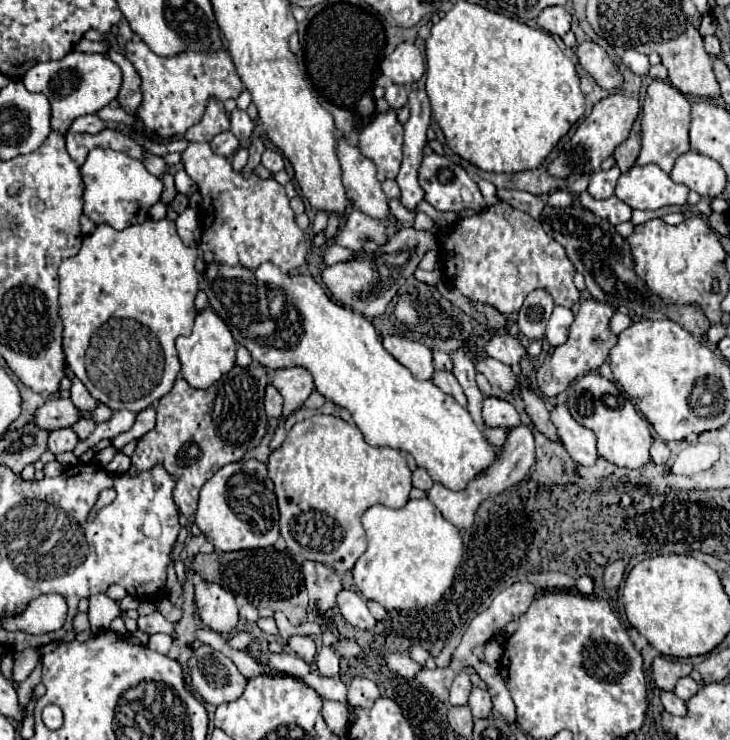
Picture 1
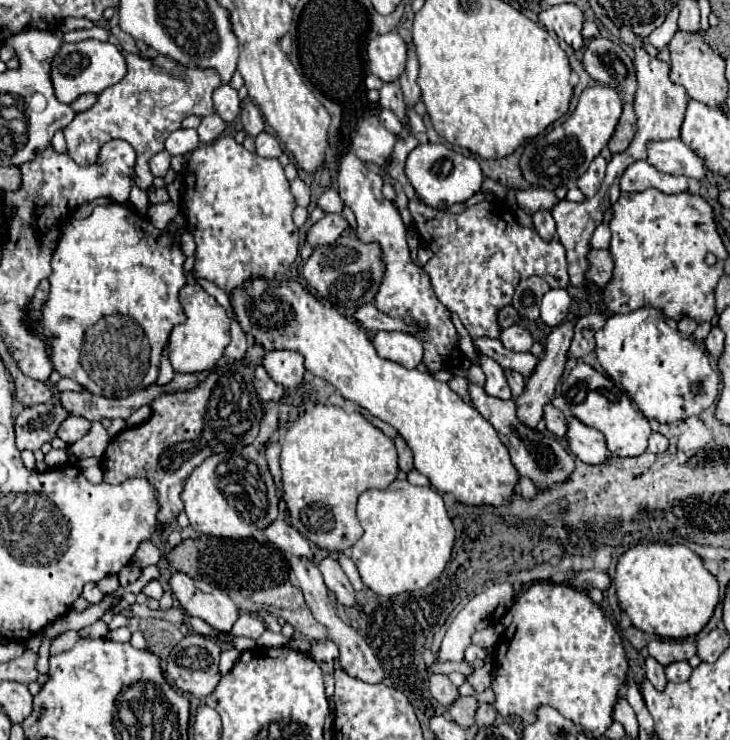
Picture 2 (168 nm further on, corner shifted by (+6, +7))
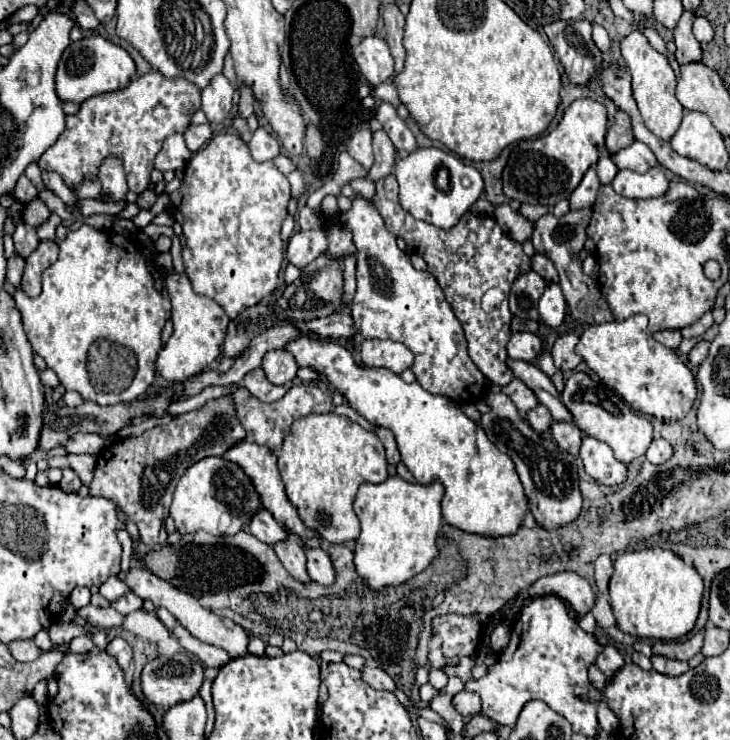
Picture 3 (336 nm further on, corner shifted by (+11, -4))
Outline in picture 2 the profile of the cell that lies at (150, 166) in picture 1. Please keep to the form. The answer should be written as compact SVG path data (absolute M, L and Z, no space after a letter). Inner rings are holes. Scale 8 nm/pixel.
M159 152L159 154L155 154L153 158L151 158L151 172L153 172L153 176L165 176L167 174L167 170L171 168L171 156L169 156L169 152Z

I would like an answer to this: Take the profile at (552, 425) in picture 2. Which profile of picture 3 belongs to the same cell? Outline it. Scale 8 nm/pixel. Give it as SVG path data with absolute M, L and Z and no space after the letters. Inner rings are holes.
M554 421L552 427L550 427L550 433L552 437L556 439L556 443L568 451L570 455L578 455L578 449L580 449L580 439L582 439L582 433L580 429L574 425L574 423L566 423L566 421Z

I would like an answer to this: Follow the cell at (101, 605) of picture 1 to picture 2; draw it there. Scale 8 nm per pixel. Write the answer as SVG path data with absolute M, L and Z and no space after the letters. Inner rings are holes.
M87 584L85 588L83 588L83 594L81 594L87 602L91 602L91 604L99 604L101 600L103 600L103 594L101 594L101 590L95 586L95 584Z

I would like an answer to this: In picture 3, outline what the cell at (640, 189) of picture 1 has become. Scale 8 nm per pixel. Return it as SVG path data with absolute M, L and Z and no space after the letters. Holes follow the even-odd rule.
M654 167L648 173L636 173L636 171L618 171L618 175L612 181L612 187L618 195L630 197L630 199L648 199L648 197L662 197L670 181L666 179L662 167Z

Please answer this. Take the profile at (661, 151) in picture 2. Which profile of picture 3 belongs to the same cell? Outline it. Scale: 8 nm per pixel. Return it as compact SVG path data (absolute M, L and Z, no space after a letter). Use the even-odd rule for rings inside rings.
M634 141L630 147L626 147L624 151L618 151L616 155L610 155L616 163L618 169L632 169L636 173L646 173L652 167L658 167L658 159L652 153L652 149L646 143Z

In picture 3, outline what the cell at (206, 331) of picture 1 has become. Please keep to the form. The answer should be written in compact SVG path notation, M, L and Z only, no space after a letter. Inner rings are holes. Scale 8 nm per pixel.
M170 273L164 279L164 285L170 291L170 299L172 299L174 333L168 339L166 347L160 351L156 369L162 375L162 379L170 383L170 381L184 381L190 379L192 375L202 373L222 355L230 319L228 315L224 315L224 309L214 299L194 293L186 275Z

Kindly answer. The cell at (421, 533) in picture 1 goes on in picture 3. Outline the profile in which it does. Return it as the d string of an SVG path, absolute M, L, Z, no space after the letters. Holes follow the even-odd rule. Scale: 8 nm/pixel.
M398 475L384 483L364 483L354 499L354 513L360 519L360 537L356 539L354 565L360 579L372 591L396 587L422 573L438 557L438 533L442 527L440 499L444 487L440 483L420 485L404 483Z

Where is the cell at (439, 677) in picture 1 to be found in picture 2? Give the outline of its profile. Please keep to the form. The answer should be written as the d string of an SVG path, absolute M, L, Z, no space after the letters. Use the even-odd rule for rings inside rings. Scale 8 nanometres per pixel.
M433 674L431 682L429 682L429 690L431 690L431 696L445 708L449 708L453 704L453 700L457 700L457 696L459 696L457 686L453 686L445 674Z

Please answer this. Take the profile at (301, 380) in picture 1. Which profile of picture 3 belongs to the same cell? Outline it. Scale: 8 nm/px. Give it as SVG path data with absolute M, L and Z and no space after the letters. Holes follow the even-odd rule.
M276 349L276 351L268 351L264 355L262 369L264 369L264 373L266 373L270 383L286 385L296 377L298 365L294 361L294 355L290 355L284 349Z

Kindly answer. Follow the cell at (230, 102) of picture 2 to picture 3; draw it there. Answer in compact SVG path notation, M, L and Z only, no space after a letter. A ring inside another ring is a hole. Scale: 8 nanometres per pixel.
M216 75L208 87L202 89L202 111L210 123L222 123L232 109L234 87L224 75Z

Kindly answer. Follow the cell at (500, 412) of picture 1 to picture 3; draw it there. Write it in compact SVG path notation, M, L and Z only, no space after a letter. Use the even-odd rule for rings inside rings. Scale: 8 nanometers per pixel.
M388 175L380 179L380 183L376 183L374 205L386 221L388 231L402 237L406 245L428 263L428 273L438 281L446 301L452 305L454 315L464 327L470 359L476 363L476 367L484 373L484 377L490 383L506 387L512 381L512 373L504 363L508 357L506 343L510 339L512 319L508 311L508 301L502 301L498 307L486 313L480 307L480 299L492 287L500 287L504 293L508 293L512 283L532 269L530 257L524 253L522 245L510 239L498 227L494 217L480 217L470 211L464 213L452 229L440 229L426 221L414 219L408 211L402 209L398 201L398 181L394 175Z

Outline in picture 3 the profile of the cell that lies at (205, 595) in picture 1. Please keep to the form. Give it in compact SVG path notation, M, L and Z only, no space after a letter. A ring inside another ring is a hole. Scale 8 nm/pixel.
M130 569L128 575L124 573L118 573L118 577L136 593L140 595L142 599L150 599L156 607L166 607L180 623L184 629L190 631L192 637L200 639L202 643L210 643L210 645L216 645L216 647L222 647L226 649L232 657L244 657L248 653L248 633L236 625L232 619L226 619L226 617L220 617L208 609L204 609L199 603L199 599L190 595L190 593L184 593L176 587L172 587L168 581L156 577L154 573L150 573L148 569Z

